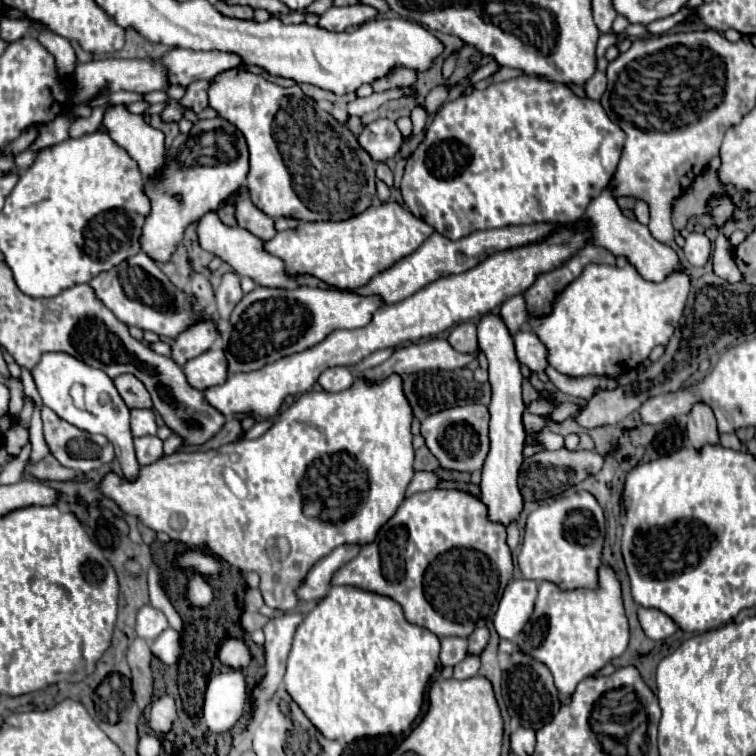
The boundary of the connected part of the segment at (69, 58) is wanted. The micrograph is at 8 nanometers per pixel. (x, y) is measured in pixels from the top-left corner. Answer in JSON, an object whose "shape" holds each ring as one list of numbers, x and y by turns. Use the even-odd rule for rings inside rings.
{"shape":[[41,28,37,32,37,40,55,56,57,70,59,70,61,76,73,74,77,58,75,58,75,52,73,52,69,40,65,40,63,36,59,36,59,34,55,34,55,32,47,30,47,28]]}

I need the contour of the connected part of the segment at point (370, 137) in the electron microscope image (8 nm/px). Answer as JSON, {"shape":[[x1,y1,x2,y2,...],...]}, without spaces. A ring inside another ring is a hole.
{"shape":[[377,120,365,126,363,134,359,136,359,144,373,156,375,162,385,162,401,150,403,136,395,122]]}

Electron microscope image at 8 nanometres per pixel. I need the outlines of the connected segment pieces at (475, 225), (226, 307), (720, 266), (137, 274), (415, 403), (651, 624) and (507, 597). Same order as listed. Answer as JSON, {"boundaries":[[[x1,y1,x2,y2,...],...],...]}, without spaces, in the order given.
{"boundaries":[[[519,76,507,82,493,84,485,90,473,90,473,94,469,96,459,96,457,100,443,104,441,110,435,114,429,130,425,132,425,140,415,148,415,152,411,154,407,162,407,168,401,180,401,194,411,214,431,224,439,234,443,234,449,240,459,240,459,238,469,236,471,232,487,230,487,228,503,228,503,226,519,226,519,224,535,224,535,222,567,224,567,222,579,220,585,214,587,204,607,188,619,164,623,144,625,144,625,132,607,116,601,102,591,100,591,98,579,98,573,94,571,88,563,84,545,82,545,80,537,80,531,76]],[[229,272,229,274,221,280,221,284,219,284,217,292,215,292,219,318,221,318,221,320,227,320,241,298,243,298,243,292,241,292,241,286,239,286,239,276,233,274,233,272]],[[719,236,715,242,715,250,713,250,713,270,717,276,721,276,723,280,729,282,739,282,741,280,741,272,733,260,733,256,729,256,727,250,727,238]],[[135,254,129,260,121,262,117,268,111,268,109,272,101,272,101,276,95,276,89,282,97,298,103,300,103,304,127,326,137,326,141,330,155,332,161,338,177,338,183,330,191,328,195,322,207,320,215,316,205,310,195,310,195,296,187,290,181,290,171,284,171,280,157,268,149,256]],[[423,370,417,374,403,376,403,392,413,408,415,418,423,420,429,414,435,414,445,408,463,406,463,404,489,404,489,382,479,384,475,380,467,382,463,376,449,370]],[[639,608,639,622,643,626,643,632,651,640,665,640,677,630,677,624,667,614,655,608]],[[511,580,505,588,499,610,495,614,495,630,501,638,513,640,529,616,533,614,533,604,537,596,537,584,533,580]]]}

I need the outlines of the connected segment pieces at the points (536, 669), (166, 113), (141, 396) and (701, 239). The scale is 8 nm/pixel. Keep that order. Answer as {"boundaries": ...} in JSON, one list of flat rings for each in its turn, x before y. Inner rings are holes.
{"boundaries":[[[513,652,511,656,511,668,507,670,505,688,507,690,503,690,503,698,511,718,515,718,525,728,533,728,535,732,549,724,561,708,559,692,553,684,549,668,545,668,545,664,537,664,537,660,529,660,529,656,521,656,521,652]],[[169,100,167,106,165,106,163,112,161,112,161,120,163,120,163,122,179,122,179,120,183,118,185,110,187,110,187,108,185,108,179,100]],[[133,374,117,376,113,382,115,382,115,388,119,390,121,398,125,400,125,404,129,408,151,408,153,406,147,388]],[[691,232,683,246,683,254,691,266,705,266,711,258,711,240,705,234]]]}

